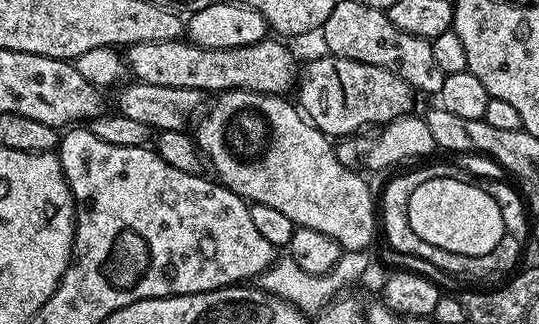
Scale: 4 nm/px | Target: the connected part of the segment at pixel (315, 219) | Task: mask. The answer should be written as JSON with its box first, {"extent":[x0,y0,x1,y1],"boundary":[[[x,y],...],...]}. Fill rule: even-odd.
{"extent":[194,91,378,251],"boundary":[[[225,91],[213,99],[216,100],[212,108],[199,116],[200,124],[194,130],[194,138],[201,156],[212,162],[211,174],[221,185],[246,201],[278,209],[296,227],[318,229],[318,233],[334,237],[344,251],[362,251],[372,247],[372,238],[378,235],[378,203],[376,207],[367,181],[332,152],[333,140],[309,123],[295,102],[287,103],[284,95],[257,91]]]}

